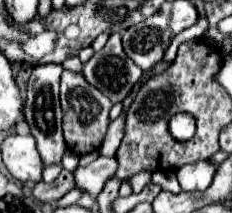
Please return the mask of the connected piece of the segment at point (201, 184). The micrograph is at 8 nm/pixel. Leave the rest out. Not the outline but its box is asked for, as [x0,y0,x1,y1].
[176,160,216,192]

